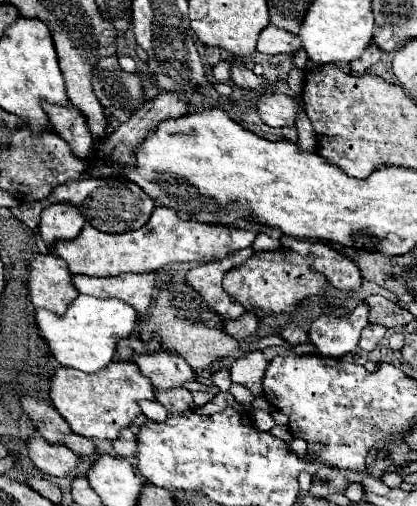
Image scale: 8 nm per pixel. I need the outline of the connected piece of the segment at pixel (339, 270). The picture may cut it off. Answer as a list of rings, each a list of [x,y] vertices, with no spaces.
[[[281,236],[281,244],[293,252],[299,252],[301,256],[311,256],[313,272],[321,272],[327,276],[327,280],[345,292],[359,292],[363,276],[359,272],[359,266],[337,252],[335,248],[323,244],[323,242],[309,242],[309,240],[297,240],[291,236]]]

